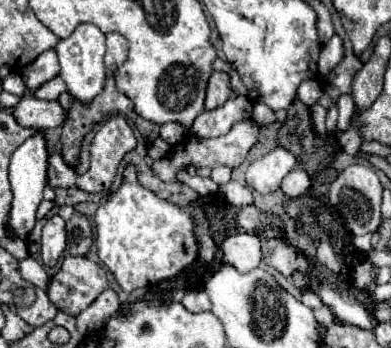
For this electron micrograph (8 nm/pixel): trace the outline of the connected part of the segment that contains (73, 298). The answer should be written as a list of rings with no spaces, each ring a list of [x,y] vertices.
[[[65,256],[59,272],[51,278],[47,296],[57,310],[79,316],[107,288],[107,274],[99,264],[85,256]]]

